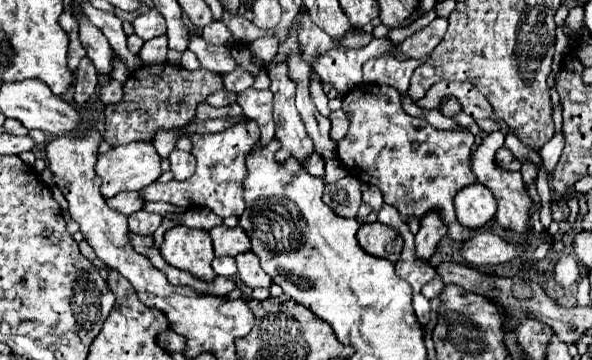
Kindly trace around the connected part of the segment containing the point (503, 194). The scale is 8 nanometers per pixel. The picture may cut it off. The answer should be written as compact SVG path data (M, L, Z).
M501 131L487 133L487 135L481 139L479 147L473 151L473 157L471 157L471 171L475 173L477 181L479 181L481 185L489 187L489 191L495 195L495 199L497 199L497 213L495 213L495 217L497 217L497 221L501 221L501 225L509 227L509 229L511 229L515 235L519 235L519 237L529 237L529 239L533 239L533 237L543 237L545 231L543 231L543 227L541 227L541 223L539 223L539 213L535 213L535 215L529 217L531 199L529 199L529 195L527 195L527 191L525 191L521 173L505 171L505 169L501 169L501 167L495 163L495 153L497 153L497 149L503 147L503 143L505 143L505 135L503 135Z

